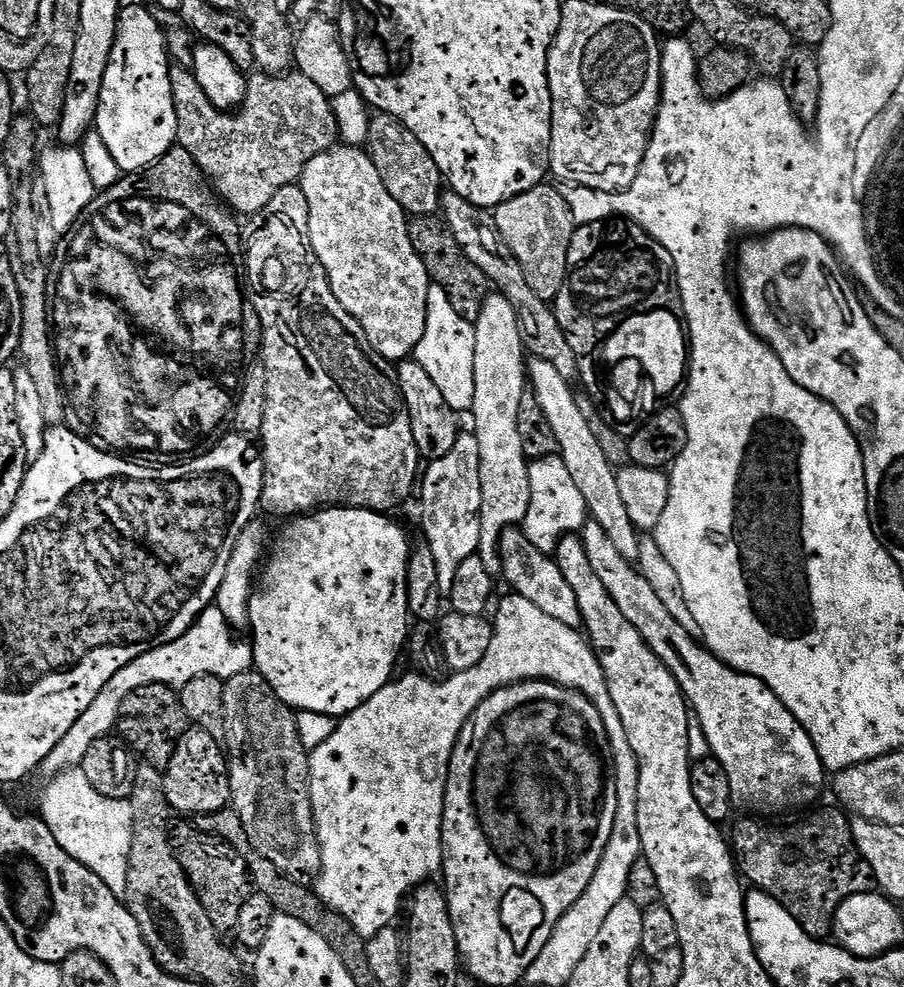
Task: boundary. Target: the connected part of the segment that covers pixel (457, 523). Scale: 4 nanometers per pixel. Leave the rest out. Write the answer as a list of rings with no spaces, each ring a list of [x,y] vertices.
[[[461,431],[445,457],[431,461],[423,469],[418,484],[420,508],[424,511],[424,536],[428,548],[434,554],[438,570],[438,586],[448,594],[457,576],[458,566],[466,558],[480,551],[480,511],[482,510],[482,474],[478,438],[475,431]]]

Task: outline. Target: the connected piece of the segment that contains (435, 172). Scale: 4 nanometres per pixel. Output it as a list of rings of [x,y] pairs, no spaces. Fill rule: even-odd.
[[[373,115],[370,122],[370,134],[366,151],[372,157],[374,166],[378,166],[378,174],[382,174],[382,182],[386,182],[386,190],[402,206],[409,217],[436,216],[442,208],[442,177],[434,158],[430,158],[430,150],[402,126],[402,122],[393,116]]]

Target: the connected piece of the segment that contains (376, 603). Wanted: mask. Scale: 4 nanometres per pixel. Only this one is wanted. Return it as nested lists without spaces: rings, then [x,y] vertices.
[[[321,508],[311,514],[301,514],[295,518],[289,519],[288,524],[280,532],[280,541],[273,543],[270,548],[271,555],[267,557],[266,563],[262,568],[262,575],[259,577],[259,587],[255,589],[248,603],[248,619],[250,623],[250,643],[252,646],[252,659],[254,661],[255,671],[262,674],[262,678],[266,678],[266,682],[270,682],[270,686],[274,690],[274,694],[278,694],[278,698],[282,702],[286,702],[296,712],[313,712],[314,714],[326,714],[327,716],[334,716],[343,718],[348,716],[354,710],[358,710],[358,706],[362,706],[370,698],[374,698],[374,694],[378,694],[378,690],[382,690],[393,679],[394,673],[392,671],[396,668],[396,659],[402,656],[408,643],[408,634],[410,631],[410,613],[408,610],[408,557],[410,555],[410,544],[408,548],[408,536],[404,533],[404,528],[400,524],[395,524],[392,521],[391,515],[382,512],[371,512],[368,508]]]

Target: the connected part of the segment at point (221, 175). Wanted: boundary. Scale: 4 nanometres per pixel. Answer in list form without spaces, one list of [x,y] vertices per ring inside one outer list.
[[[172,66],[168,73],[174,110],[178,114],[176,139],[179,147],[188,151],[194,162],[198,162],[216,195],[233,213],[245,212],[248,218],[255,216],[270,202],[270,198],[274,198],[274,194],[278,194],[278,190],[299,181],[310,158],[337,147],[338,133],[332,101],[301,72],[289,70],[283,75],[269,75],[260,70],[249,75],[244,101],[233,112],[215,108],[203,93],[202,86],[198,86],[196,75],[187,67]]]

